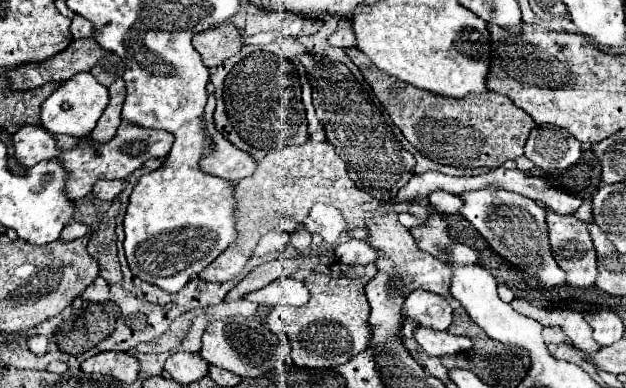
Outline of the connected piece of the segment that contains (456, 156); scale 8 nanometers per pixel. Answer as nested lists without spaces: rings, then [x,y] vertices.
[[[356,47],[346,49],[346,55],[356,63],[364,79],[370,83],[376,97],[388,111],[392,123],[424,157],[460,169],[496,169],[504,161],[516,159],[524,153],[526,139],[536,127],[536,123],[528,113],[510,103],[508,97],[498,95],[494,91],[472,93],[470,97],[460,99],[438,97],[436,93],[414,89],[412,85],[406,85],[404,81],[382,73]]]

